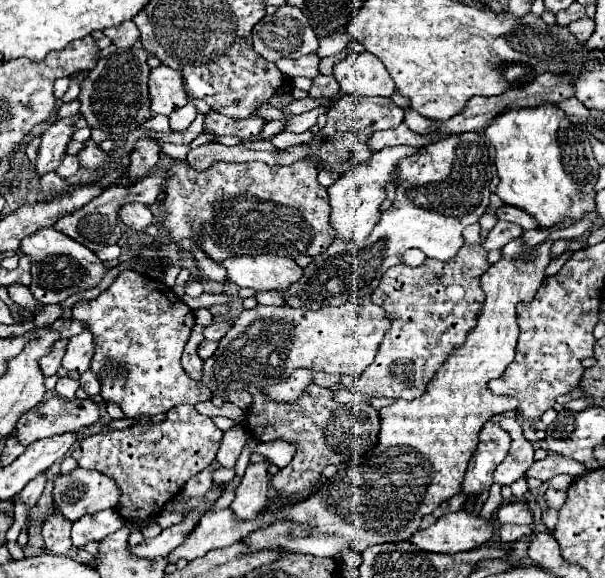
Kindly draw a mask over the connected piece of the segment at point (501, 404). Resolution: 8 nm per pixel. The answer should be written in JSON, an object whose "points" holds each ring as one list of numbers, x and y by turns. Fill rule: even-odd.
{"points":[[514,240,502,248,502,260,492,264,482,276,486,300,478,316,478,326,468,334,464,346,442,364,422,398,394,400,394,404,380,408,378,444,368,462,340,464,336,476,322,480,306,500,278,510,266,508,254,520,236,520,238,516,230,508,208,512,188,540,166,556,168,562,180,558,196,560,210,550,240,542,250,532,268,528,280,520,300,524,306,530,336,534,358,554,376,544,410,540,426,514,438,508,444,500,460,494,466,466,478,446,478,432,486,420,518,409,516,398,494,396,488,382,500,378,506,366,514,360,520,332,516,324,516,306,520,302,530,302,536,296,544,280,544,268,550,264,550,246,552,242,542,244,538,254,530,258,522,256,522,240]]}

